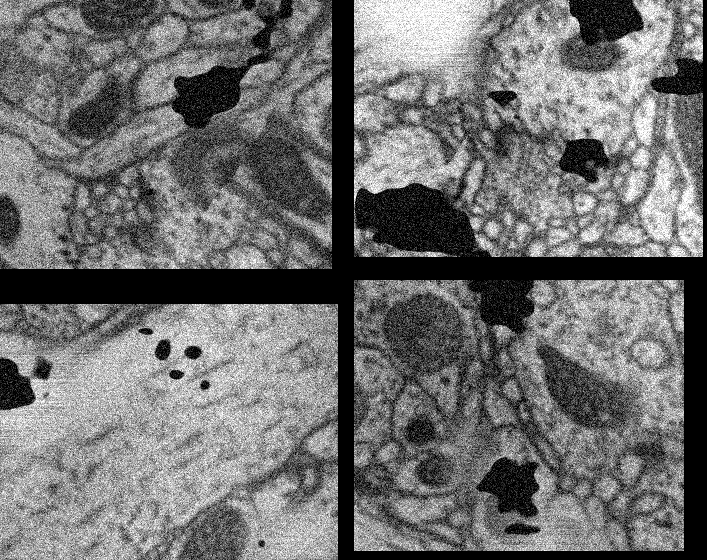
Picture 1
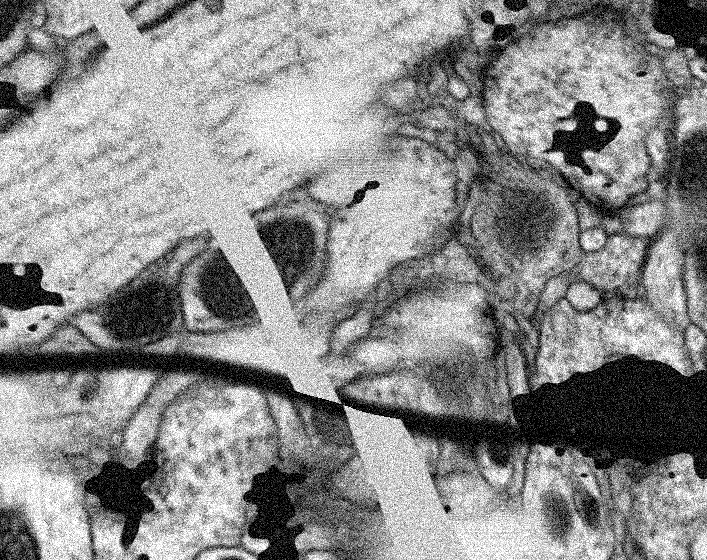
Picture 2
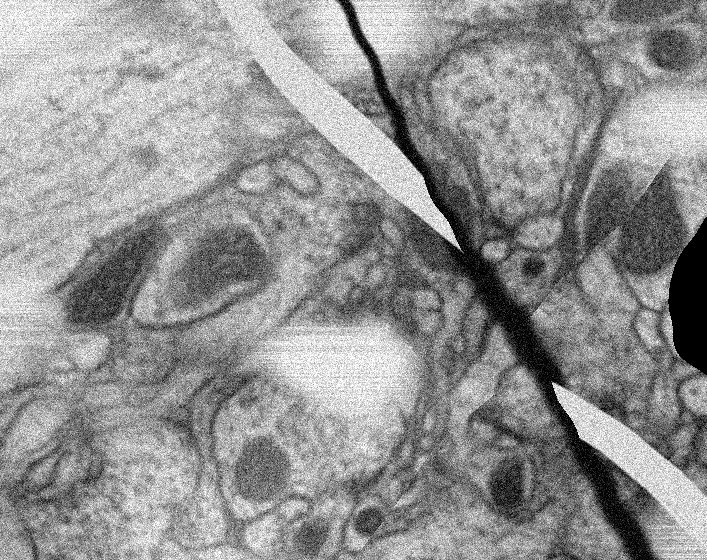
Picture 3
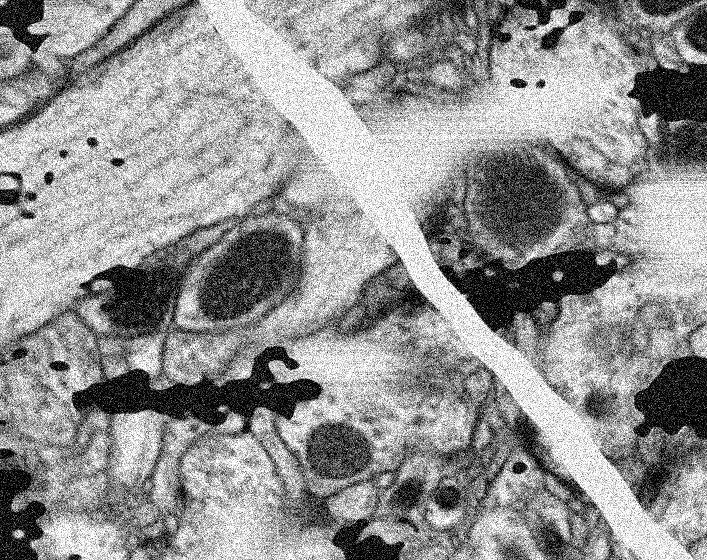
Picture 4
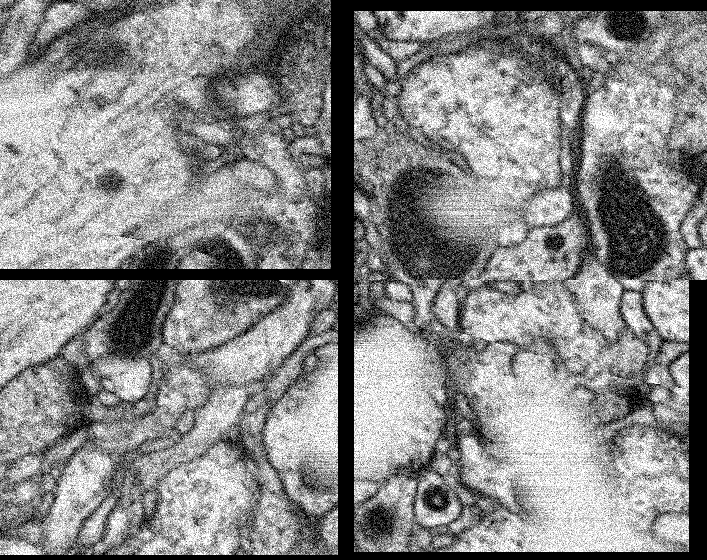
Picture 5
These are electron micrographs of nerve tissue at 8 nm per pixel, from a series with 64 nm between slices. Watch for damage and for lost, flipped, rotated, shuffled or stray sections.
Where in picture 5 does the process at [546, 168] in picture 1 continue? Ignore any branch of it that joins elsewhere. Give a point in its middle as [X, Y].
[438, 228]

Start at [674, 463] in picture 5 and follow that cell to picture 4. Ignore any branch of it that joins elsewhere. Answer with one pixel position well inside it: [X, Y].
[684, 501]

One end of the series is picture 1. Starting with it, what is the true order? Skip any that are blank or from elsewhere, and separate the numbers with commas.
1, 2, 4, 3, 5

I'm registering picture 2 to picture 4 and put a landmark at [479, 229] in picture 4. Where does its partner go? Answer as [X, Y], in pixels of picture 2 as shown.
[483, 244]

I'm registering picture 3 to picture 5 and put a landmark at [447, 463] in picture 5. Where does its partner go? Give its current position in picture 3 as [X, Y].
[392, 485]

